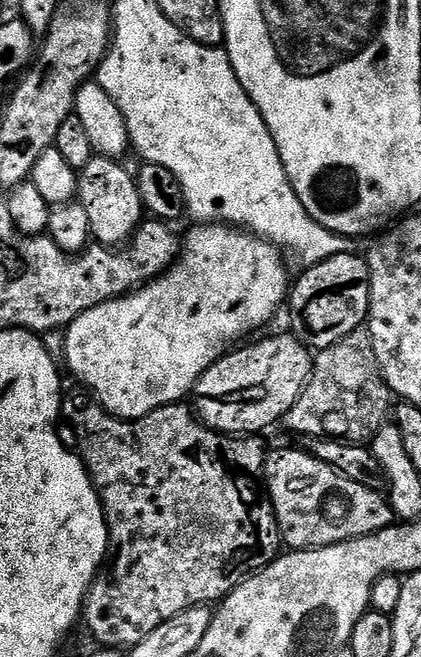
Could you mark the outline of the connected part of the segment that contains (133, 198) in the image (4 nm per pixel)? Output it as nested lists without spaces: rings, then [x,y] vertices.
[[[93,155],[92,160],[79,169],[76,182],[78,203],[90,218],[92,235],[105,246],[120,246],[131,241],[145,215],[144,203],[136,186],[136,177],[131,171],[128,173],[120,163],[119,159],[111,156]]]

